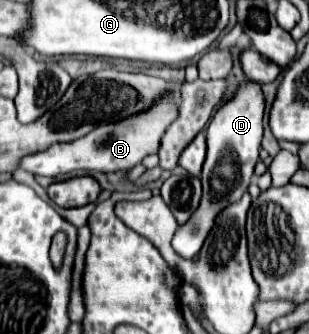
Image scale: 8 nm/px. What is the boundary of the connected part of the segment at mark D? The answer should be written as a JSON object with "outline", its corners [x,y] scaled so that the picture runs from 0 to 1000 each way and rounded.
{"outline":[[[796,246],[770,263],[764,287],[731,305],[680,359],[673,371],[673,461],[667,485],[654,497],[654,599],[621,653],[602,671],[583,671],[563,713],[557,743],[595,766],[621,772],[641,760],[647,737],[660,731],[673,695],[693,677],[699,647],[712,629],[725,629],[738,611],[757,611],[777,599],[777,587],[803,569],[809,533],[822,521],[822,491],[835,479],[841,425],[848,425],[848,347],[854,347],[854,287],[835,251]]]}

